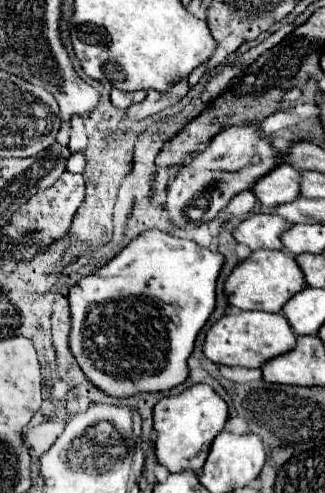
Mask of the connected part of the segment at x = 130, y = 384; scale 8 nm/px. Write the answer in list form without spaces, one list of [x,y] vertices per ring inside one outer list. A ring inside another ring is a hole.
[[[154,228],[142,232],[116,258],[70,288],[70,348],[88,380],[110,396],[162,392],[182,384],[188,378],[186,360],[194,350],[196,336],[214,312],[216,280],[222,266],[220,252]]]

